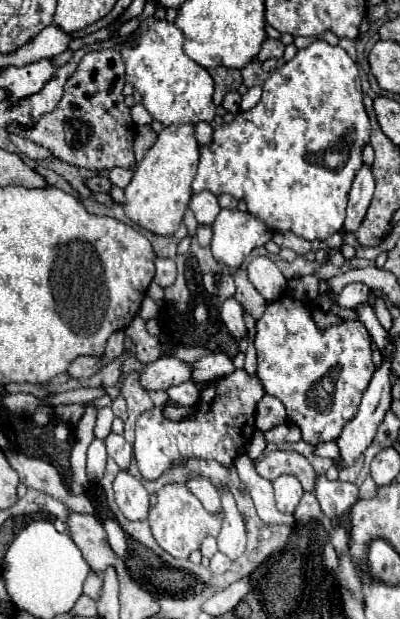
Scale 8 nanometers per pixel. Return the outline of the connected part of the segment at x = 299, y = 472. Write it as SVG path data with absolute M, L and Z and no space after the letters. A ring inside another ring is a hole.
M275 449L269 455L265 455L257 465L257 473L269 481L275 481L279 475L295 475L305 491L313 491L317 473L309 465L309 461L299 455L297 451L281 451Z

